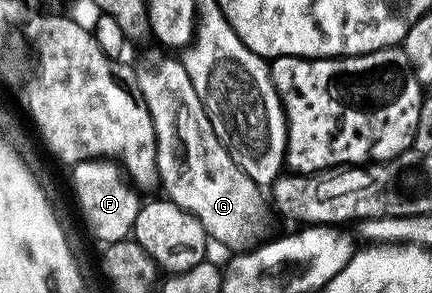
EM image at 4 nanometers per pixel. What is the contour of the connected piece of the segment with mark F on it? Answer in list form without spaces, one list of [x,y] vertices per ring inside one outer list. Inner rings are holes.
[[[107,158],[82,160],[70,165],[69,172],[71,172],[72,188],[70,191],[73,193],[78,215],[79,212],[83,215],[88,230],[97,239],[103,240],[104,245],[128,239],[135,230],[135,219],[139,213],[141,197],[120,165]]]

